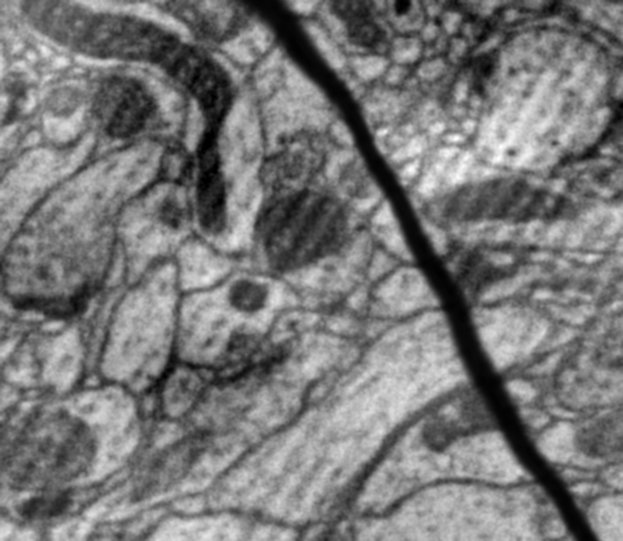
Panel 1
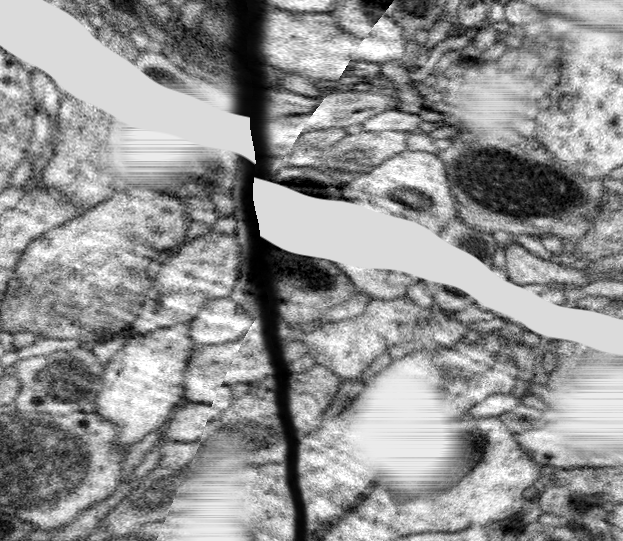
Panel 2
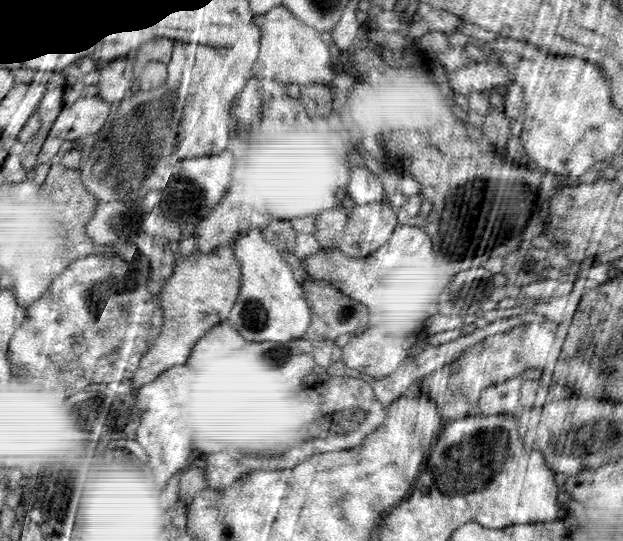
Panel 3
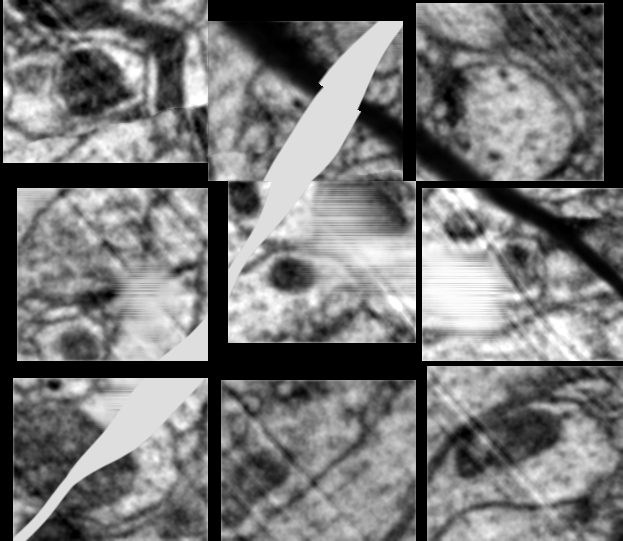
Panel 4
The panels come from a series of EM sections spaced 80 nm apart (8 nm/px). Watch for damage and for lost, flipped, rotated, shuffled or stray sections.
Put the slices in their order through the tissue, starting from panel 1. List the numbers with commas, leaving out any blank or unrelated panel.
1, 4, 2, 3

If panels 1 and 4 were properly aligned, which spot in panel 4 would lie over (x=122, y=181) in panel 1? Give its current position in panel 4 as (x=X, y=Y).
(x=127, y=152)

